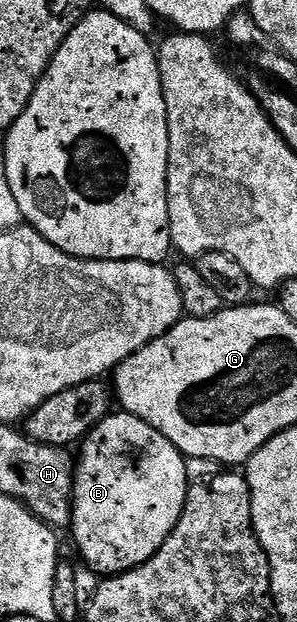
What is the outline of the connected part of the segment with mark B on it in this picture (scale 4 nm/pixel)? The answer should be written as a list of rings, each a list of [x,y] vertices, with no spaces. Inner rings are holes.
[[[112,413],[107,419],[100,421],[100,425],[94,427],[86,436],[80,450],[82,450],[82,456],[80,454],[77,456],[74,473],[74,522],[72,524],[74,543],[78,546],[79,553],[82,554],[81,562],[98,572],[99,576],[123,575],[126,571],[131,571],[147,563],[176,529],[176,525],[184,513],[186,497],[190,494],[192,476],[188,470],[188,460],[181,451],[176,449],[176,445],[172,445],[172,441],[168,441],[168,437],[164,437],[164,433],[152,429],[152,425],[148,425],[148,421],[125,413]]]

